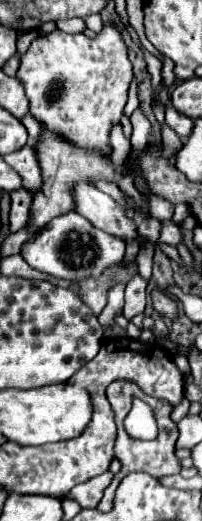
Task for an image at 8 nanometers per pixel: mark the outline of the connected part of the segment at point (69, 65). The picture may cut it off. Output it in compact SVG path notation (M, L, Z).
M107 24L95 40L85 34L65 34L61 30L45 38L35 38L17 70L17 78L29 98L29 112L51 132L61 134L77 146L97 148L109 154L109 132L123 114L133 78L127 52L121 32L111 24Z

